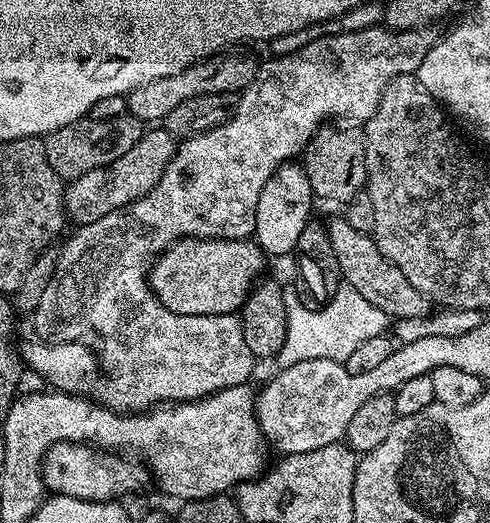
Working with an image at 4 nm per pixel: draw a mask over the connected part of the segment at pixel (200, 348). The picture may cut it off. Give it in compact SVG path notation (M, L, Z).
M380 25L360 31L343 32L336 30L335 35L323 33L319 39L314 39L304 45L292 55L281 55L272 58L272 63L267 68L262 68L261 74L256 78L254 84L238 96L238 103L233 107L233 114L226 122L210 129L200 130L198 134L192 134L184 138L178 144L172 161L165 169L161 181L145 197L101 217L101 221L85 223L74 228L71 240L64 245L63 251L58 252L56 269L45 293L41 296L40 304L37 305L33 320L35 320L35 331L44 343L83 343L90 347L97 356L98 366L107 374L107 380L103 383L102 402L113 411L120 413L147 413L160 405L174 405L176 403L192 403L194 399L206 399L209 395L215 395L218 391L224 391L230 387L241 387L248 382L247 378L255 371L257 360L255 354L245 343L243 332L243 320L238 314L233 315L182 315L173 313L161 305L161 301L151 291L149 276L156 259L163 252L169 250L174 243L181 239L246 239L255 233L255 210L257 209L257 197L261 197L261 189L265 189L265 181L278 167L284 163L294 160L310 143L315 132L324 126L325 121L347 121L343 119L360 119L366 121L373 117L377 105L381 101L383 91L398 75L415 75L419 70L421 61L425 61L425 53L435 47L435 43L441 38L440 32L435 32L434 26L420 27L417 31L392 31L386 26Z

